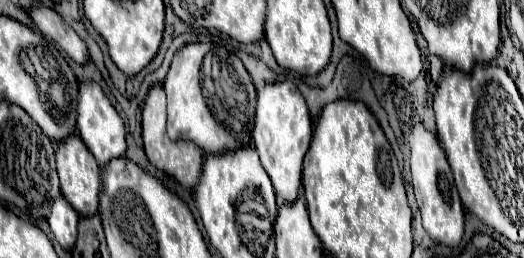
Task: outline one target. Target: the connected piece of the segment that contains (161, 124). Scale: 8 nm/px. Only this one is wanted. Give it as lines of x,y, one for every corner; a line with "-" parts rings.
154,85
148,91
148,97
144,101
142,139
144,139
144,153
156,169
168,173
186,189
196,187
196,183
200,179
200,171
202,171
202,151
194,143
182,143
182,141
168,139
168,135
166,135
166,95
164,95
164,89
160,85

